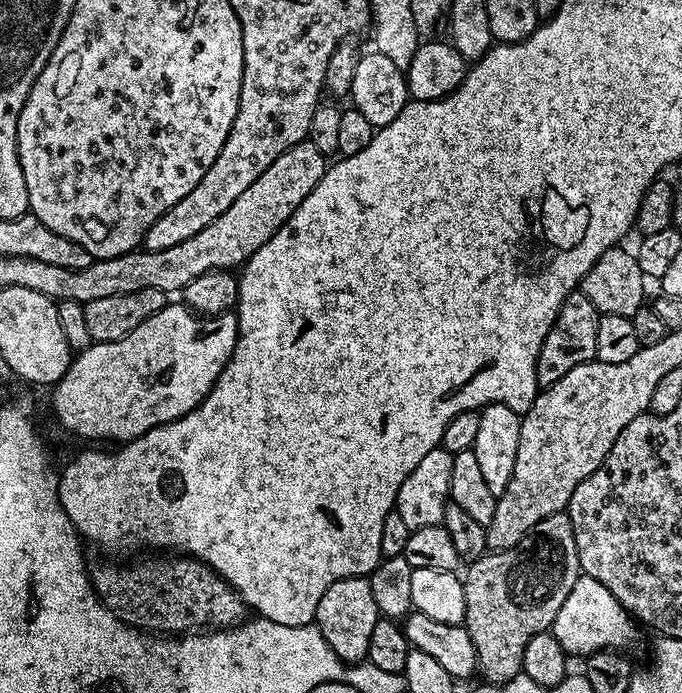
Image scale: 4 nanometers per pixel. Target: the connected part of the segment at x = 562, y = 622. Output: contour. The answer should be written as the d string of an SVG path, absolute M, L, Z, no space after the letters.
M581 574L574 582L574 590L566 594L566 602L562 602L562 610L558 610L550 633L569 657L587 658L593 652L623 649L627 640L635 638L635 627L637 625L633 617L620 605L618 598L614 598L614 594L610 594L606 586L602 586L602 582Z

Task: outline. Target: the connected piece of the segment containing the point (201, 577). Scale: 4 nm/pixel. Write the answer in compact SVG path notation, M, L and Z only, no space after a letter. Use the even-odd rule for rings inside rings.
M191 558L168 559L172 560L100 564L90 572L92 590L99 596L100 603L109 608L124 624L152 634L223 630L245 619L244 600L209 564Z

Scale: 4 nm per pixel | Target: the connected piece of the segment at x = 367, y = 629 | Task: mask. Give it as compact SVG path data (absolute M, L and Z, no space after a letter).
M351 576L334 582L334 586L330 586L326 594L322 594L322 602L318 602L314 624L320 629L322 638L326 638L330 650L334 650L334 654L338 654L340 660L346 661L347 664L359 664L367 657L374 622L381 618L368 579Z

